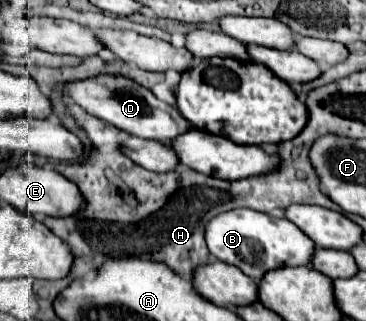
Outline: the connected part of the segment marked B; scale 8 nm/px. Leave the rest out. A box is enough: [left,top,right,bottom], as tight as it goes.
[205,209,317,281]

